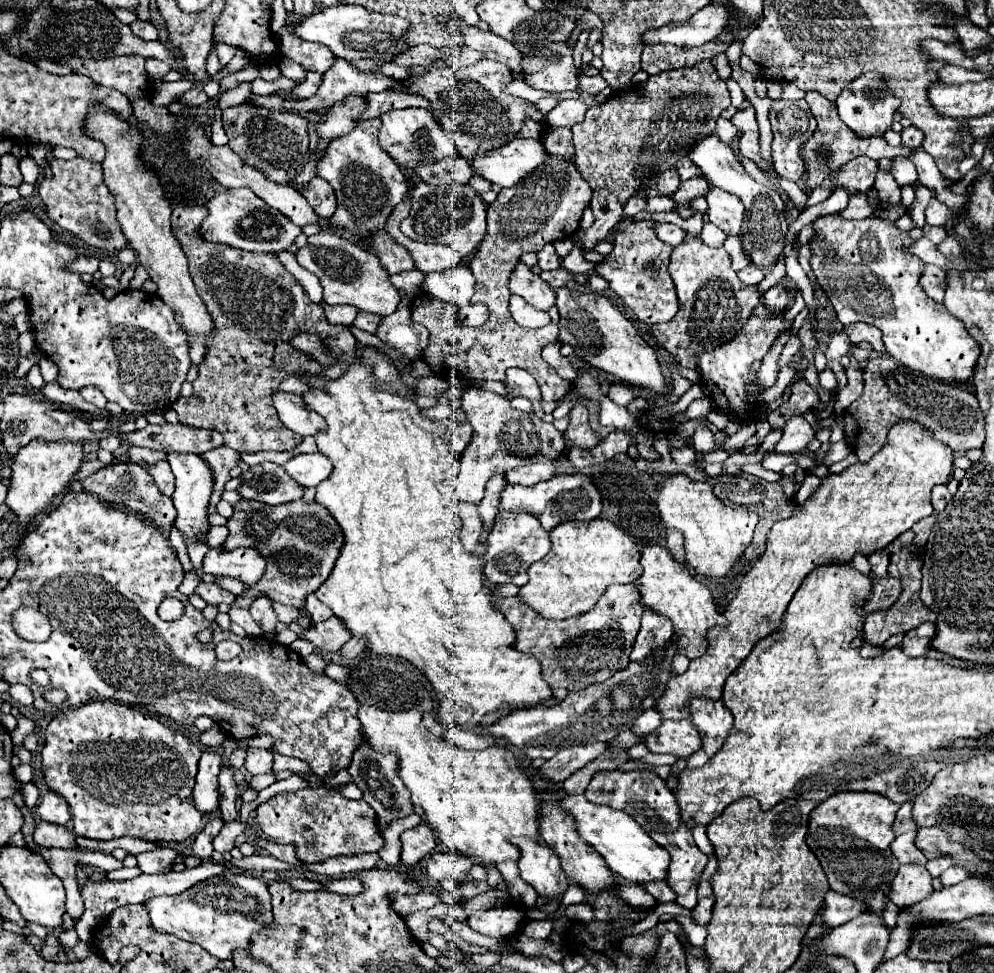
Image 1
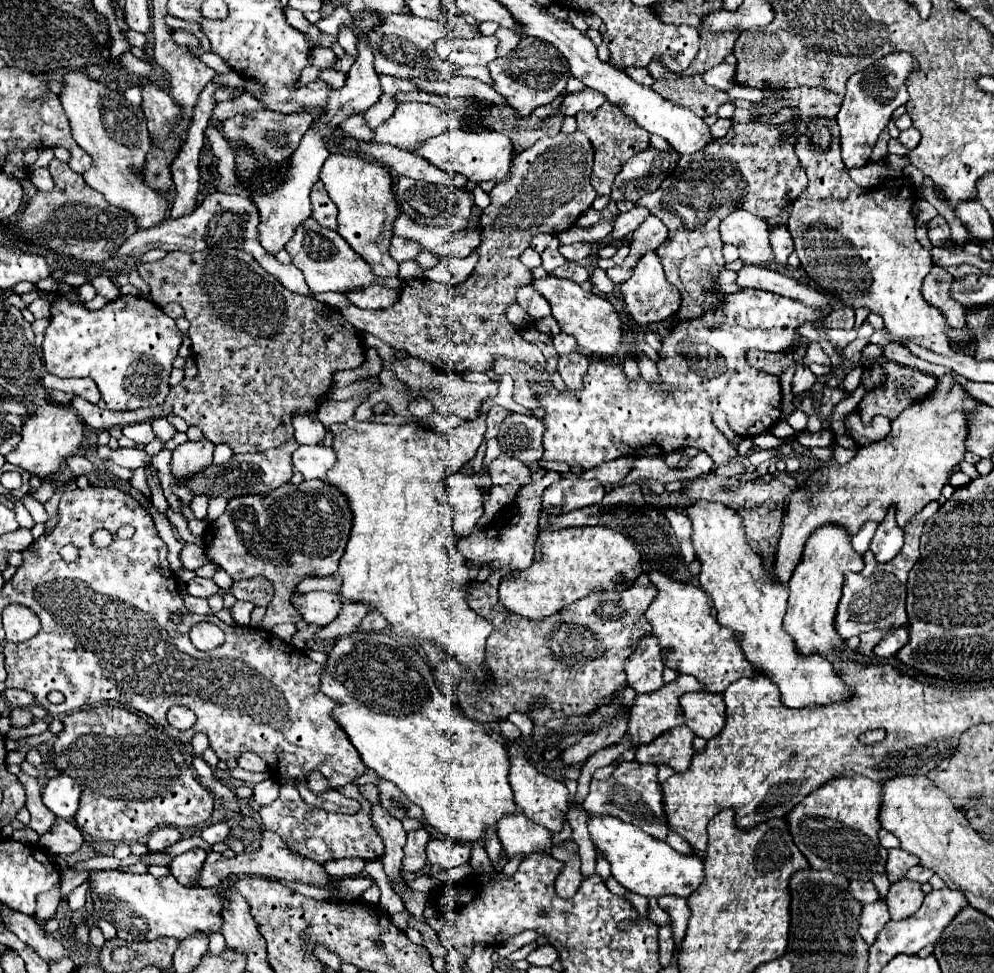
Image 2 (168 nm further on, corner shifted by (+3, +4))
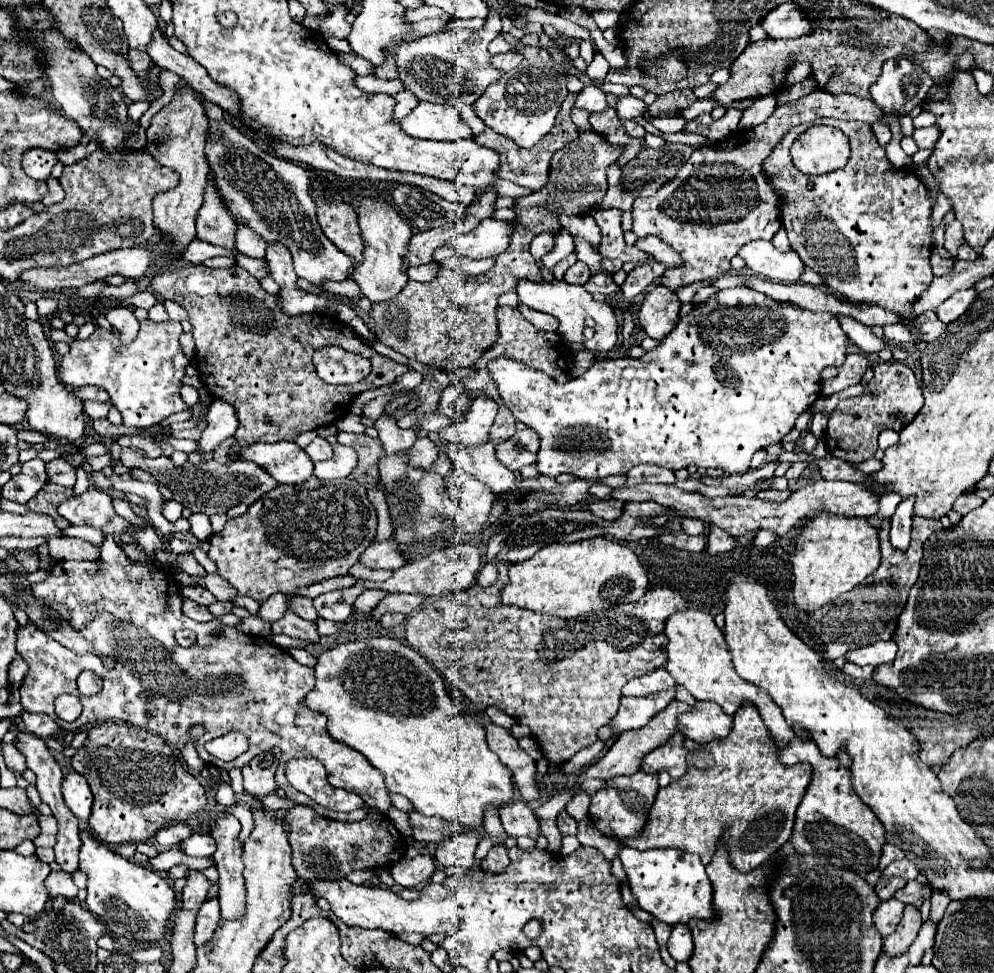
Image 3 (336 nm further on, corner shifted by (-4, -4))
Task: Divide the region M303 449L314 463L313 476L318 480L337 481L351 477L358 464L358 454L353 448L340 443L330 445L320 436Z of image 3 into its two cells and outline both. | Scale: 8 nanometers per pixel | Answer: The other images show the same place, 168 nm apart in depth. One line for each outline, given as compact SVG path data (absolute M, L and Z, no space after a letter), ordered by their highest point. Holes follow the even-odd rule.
M317 436L308 446L303 447L313 463L329 460L332 458L334 446L330 445L325 438Z
M337 443L332 458L314 463L313 476L318 480L337 481L351 477L358 464L358 454L353 448Z

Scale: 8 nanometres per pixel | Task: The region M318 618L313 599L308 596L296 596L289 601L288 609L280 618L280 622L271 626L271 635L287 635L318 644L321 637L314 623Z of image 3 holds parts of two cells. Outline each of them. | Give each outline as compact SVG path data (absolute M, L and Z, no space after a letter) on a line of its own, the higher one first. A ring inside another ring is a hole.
M296 596L292 598L288 603L288 608L296 612L300 618L309 622L316 622L319 618L313 599L308 596Z
M288 608L280 618L280 622L276 622L274 626L271 626L271 635L287 635L305 640L308 643L318 644L321 637L316 628L314 622L300 618L296 612Z

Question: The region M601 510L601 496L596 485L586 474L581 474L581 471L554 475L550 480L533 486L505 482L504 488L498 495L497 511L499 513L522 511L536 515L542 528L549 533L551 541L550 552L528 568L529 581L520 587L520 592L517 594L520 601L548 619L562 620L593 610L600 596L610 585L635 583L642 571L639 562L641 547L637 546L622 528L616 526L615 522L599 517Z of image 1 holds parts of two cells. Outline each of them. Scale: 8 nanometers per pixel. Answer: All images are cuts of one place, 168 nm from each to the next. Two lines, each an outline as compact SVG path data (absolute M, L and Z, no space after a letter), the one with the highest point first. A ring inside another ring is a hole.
M581 471L572 474L554 475L550 480L533 486L521 486L505 482L497 499L499 513L517 513L519 511L536 515L544 530L550 533L562 522L590 521L598 518L602 510L601 496L593 481Z
M607 518L562 522L550 530L549 538L550 552L530 565L529 581L517 594L520 601L548 619L586 614L610 585L635 583L641 576L641 547Z

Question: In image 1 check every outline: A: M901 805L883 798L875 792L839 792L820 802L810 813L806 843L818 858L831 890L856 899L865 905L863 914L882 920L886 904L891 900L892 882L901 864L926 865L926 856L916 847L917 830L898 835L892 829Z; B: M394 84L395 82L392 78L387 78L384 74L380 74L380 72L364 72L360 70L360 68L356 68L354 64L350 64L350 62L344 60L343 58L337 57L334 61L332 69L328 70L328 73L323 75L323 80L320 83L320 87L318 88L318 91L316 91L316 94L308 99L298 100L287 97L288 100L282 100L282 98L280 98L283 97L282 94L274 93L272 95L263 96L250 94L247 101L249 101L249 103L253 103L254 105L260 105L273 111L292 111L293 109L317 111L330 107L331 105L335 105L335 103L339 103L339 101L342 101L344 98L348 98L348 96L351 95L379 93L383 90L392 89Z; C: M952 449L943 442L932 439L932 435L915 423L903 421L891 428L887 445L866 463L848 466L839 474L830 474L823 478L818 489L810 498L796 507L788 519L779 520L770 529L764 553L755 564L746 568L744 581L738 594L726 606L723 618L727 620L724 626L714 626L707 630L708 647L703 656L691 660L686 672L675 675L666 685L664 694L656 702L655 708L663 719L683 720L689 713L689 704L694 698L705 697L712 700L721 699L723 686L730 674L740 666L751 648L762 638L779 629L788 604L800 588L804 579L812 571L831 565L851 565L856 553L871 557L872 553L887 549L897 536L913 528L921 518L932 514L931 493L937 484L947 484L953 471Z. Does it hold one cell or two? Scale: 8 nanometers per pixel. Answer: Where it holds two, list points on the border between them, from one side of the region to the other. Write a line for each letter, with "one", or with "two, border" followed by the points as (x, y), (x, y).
A: two, border (896, 837), (889, 847), (893, 855), (901, 863)
B: one
C: one

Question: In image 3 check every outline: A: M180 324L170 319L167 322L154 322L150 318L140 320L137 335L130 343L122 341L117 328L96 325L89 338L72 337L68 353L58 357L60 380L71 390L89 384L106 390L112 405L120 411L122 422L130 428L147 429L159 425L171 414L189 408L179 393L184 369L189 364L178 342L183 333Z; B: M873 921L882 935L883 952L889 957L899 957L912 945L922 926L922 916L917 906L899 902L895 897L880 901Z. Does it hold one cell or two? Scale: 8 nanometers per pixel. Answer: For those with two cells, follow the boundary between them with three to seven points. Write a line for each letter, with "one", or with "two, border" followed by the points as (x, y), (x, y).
A: one
B: two, border (905, 904), (895, 929), (882, 938)

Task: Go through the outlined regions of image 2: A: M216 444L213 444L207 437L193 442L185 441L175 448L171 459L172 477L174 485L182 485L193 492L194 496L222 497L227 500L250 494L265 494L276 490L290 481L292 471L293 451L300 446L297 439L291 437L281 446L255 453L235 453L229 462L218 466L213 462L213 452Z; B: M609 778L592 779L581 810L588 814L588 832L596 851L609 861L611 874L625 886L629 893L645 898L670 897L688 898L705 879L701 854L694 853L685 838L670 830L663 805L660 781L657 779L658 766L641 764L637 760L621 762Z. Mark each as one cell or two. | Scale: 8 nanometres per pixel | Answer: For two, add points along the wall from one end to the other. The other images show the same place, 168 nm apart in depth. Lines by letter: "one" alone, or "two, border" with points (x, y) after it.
A: two, border (212, 463), (184, 478), (181, 481), (182, 484)
B: two, border (589, 818), (601, 815), (618, 817), (637, 825), (646, 833), (679, 851), (693, 853)

